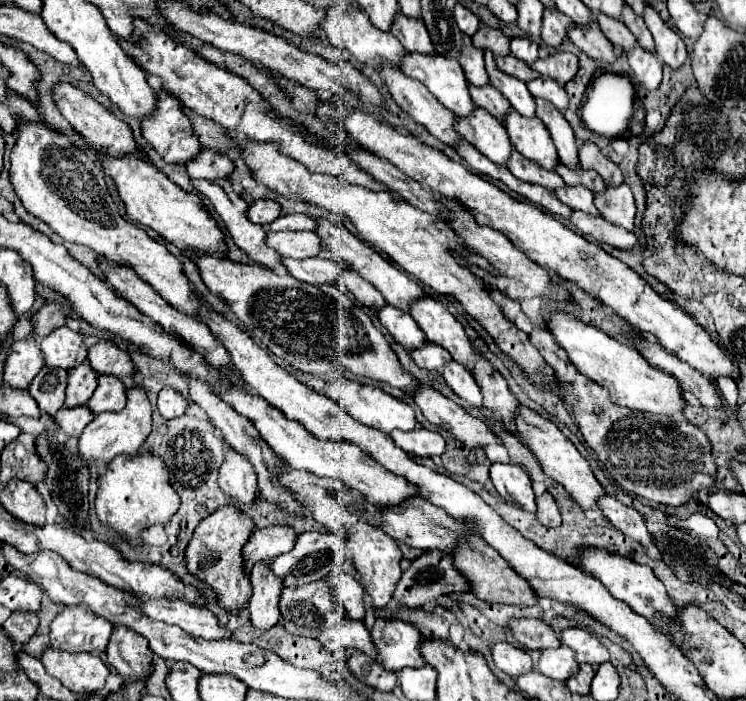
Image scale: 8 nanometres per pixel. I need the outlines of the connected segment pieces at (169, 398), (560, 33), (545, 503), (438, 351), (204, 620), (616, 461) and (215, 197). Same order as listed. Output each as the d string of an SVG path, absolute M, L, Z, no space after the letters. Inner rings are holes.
M162 388L158 394L158 410L166 418L182 416L188 408L188 400L174 388Z
M546 8L544 16L542 16L542 40L548 46L558 46L564 38L566 38L566 28L572 20L568 20L566 14L562 14L556 8Z
M544 492L540 496L536 496L536 518L540 524L548 526L548 528L558 528L560 526L560 512L556 508L556 502L552 498L550 492Z
M426 340L420 348L410 350L410 356L420 368L426 368L426 370L440 370L446 362L452 360L442 346L432 344L430 340Z
M142 600L142 610L166 624L176 624L184 632L204 640L232 640L232 632L218 622L218 618L206 608L194 608L192 604L174 604L174 600Z
M492 290L492 298L498 304L502 304L506 318L514 320L514 324L518 324L518 328L530 336L530 342L540 350L542 358L554 368L556 376L564 382L562 400L568 406L572 406L584 440L598 454L600 462L620 488L666 506L682 506L688 500L692 500L700 490L710 490L714 486L716 462L712 446L698 426L690 424L688 420L672 422L664 416L654 416L650 412L630 410L614 404L606 388L580 374L576 366L570 362L568 354L554 342L552 334L532 324L530 318L520 310L516 300L510 300L498 290ZM594 408L600 408L602 412L596 414Z
M192 180L192 186L212 202L214 210L216 210L218 216L224 220L224 224L226 224L228 232L232 234L232 238L234 238L234 242L236 242L238 248L242 248L242 250L244 250L252 260L256 260L256 262L260 262L260 264L266 264L270 270L284 272L282 264L278 264L278 252L274 252L274 248L266 246L266 242L264 242L264 240L266 240L266 230L264 230L264 226L256 226L256 224L252 224L252 222L246 218L248 204L240 198L238 192L232 190L230 180L220 180L220 182L210 182L210 180Z

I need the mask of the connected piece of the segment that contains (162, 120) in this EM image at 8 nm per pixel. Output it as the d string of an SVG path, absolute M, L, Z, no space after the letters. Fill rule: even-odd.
M164 90L156 92L156 108L150 116L140 120L140 130L142 136L148 140L148 144L152 144L168 164L186 164L192 156L200 152L200 142L194 136L192 122L182 112L182 104L178 102L178 98L172 96L170 92Z

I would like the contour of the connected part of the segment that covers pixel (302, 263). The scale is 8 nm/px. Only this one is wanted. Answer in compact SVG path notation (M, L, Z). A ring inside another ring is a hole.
M282 258L282 264L286 266L288 274L308 284L334 284L338 272L342 270L342 264L336 264L326 258Z

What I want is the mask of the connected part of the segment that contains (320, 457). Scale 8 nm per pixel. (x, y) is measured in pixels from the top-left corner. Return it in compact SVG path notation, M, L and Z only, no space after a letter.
M234 372L234 376L230 376L230 392L226 392L226 388L222 388L222 384L214 384L214 390L230 406L234 406L234 410L238 414L246 416L248 420L254 420L254 426L258 428L258 432L262 432L262 438L270 444L274 454L278 454L288 466L292 466L296 470L308 470L308 472L312 472L316 476L322 476L322 478L340 480L348 488L360 492L372 504L398 506L404 500L420 496L420 492L414 484L404 480L404 476L398 476L398 474L392 474L390 470L386 470L382 464L378 464L366 452L362 452L356 444L334 442L334 440L318 440L308 430L304 430L300 424L294 424L292 420L286 420L282 416L282 412L278 412L276 408L270 408L270 404L266 404L260 396L248 394L244 390L242 378L238 376L238 372Z

